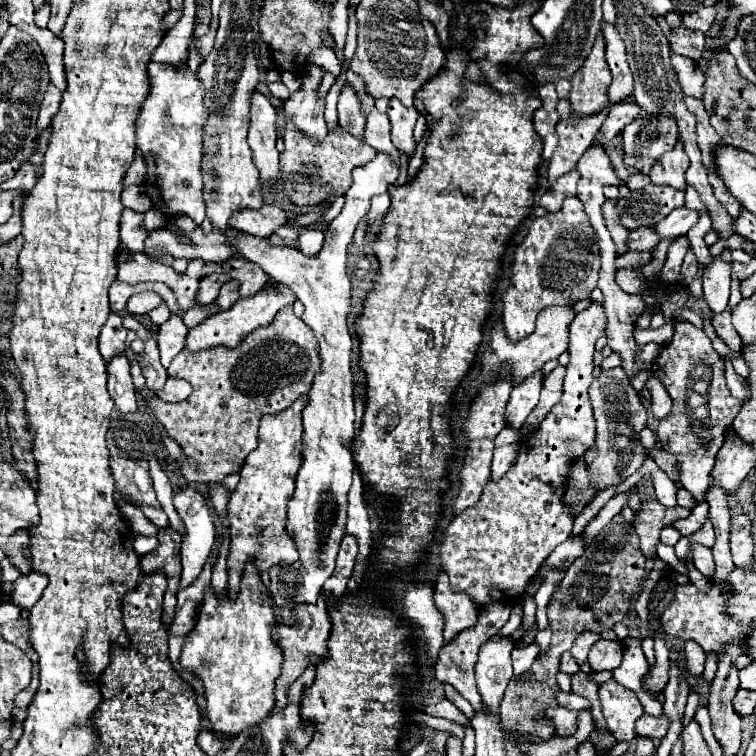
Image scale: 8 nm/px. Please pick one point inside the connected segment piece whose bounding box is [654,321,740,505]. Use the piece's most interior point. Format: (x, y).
(693, 373)

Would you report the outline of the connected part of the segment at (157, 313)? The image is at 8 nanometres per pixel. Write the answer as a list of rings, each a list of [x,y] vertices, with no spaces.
[[[162,301],[162,303],[160,303],[156,309],[152,309],[152,311],[148,313],[148,319],[150,319],[154,325],[164,323],[168,317],[170,317],[170,309],[168,309],[166,301]]]

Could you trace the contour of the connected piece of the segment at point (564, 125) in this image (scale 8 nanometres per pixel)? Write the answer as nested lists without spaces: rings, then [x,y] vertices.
[[[606,111],[600,115],[592,115],[588,119],[562,119],[556,125],[558,147],[548,165],[548,183],[554,185],[560,175],[576,169],[580,155],[594,143],[594,137],[604,121]]]

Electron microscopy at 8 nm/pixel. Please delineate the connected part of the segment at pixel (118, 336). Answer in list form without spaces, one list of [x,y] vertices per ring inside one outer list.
[[[112,311],[108,315],[108,321],[102,325],[100,339],[98,339],[98,347],[100,347],[104,361],[112,359],[112,355],[120,355],[126,351],[128,347],[126,335],[128,335],[128,329],[122,327],[122,315]]]

